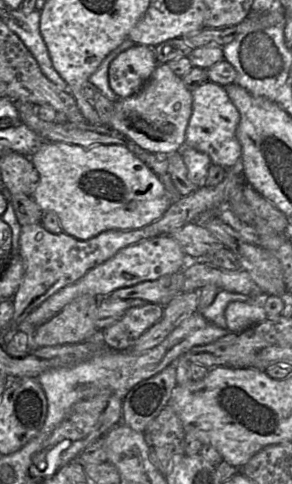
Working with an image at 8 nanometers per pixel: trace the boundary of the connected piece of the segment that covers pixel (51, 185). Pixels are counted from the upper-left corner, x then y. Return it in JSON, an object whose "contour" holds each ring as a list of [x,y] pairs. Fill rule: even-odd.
{"contour":[[[43,141],[34,154],[30,157],[30,160],[39,174],[38,186],[31,197],[43,213],[52,212],[57,215],[62,232],[78,240],[88,240],[108,230],[124,231],[141,229],[160,219],[171,204],[164,185],[161,182],[161,178],[125,145],[100,144],[95,146],[80,146],[62,142]]]}

